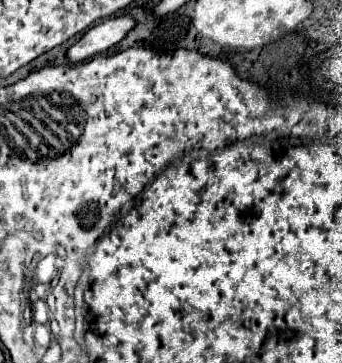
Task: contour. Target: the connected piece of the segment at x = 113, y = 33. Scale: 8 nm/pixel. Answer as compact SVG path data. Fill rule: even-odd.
M131 17L107 19L91 27L71 49L67 49L65 57L69 63L81 63L119 43L133 27L135 27L135 21Z

